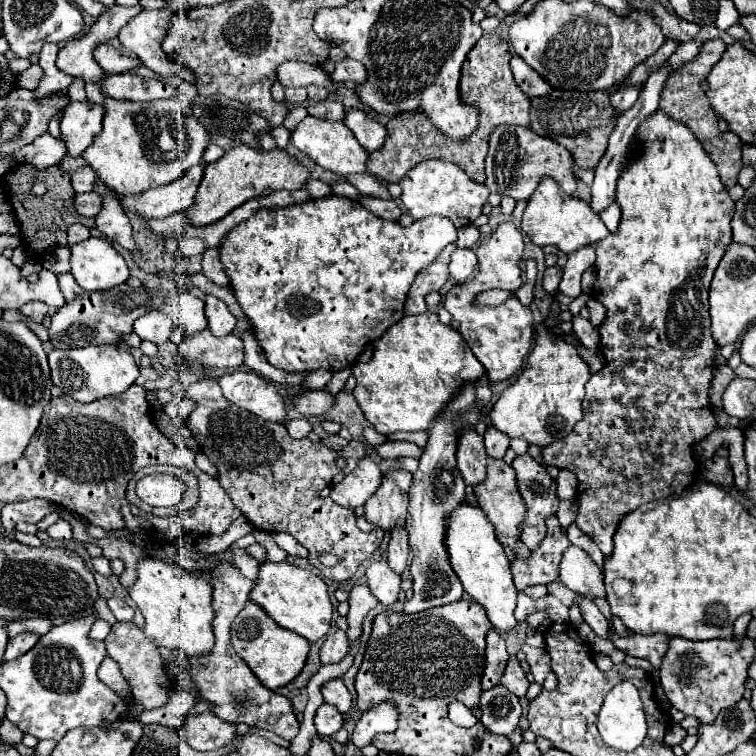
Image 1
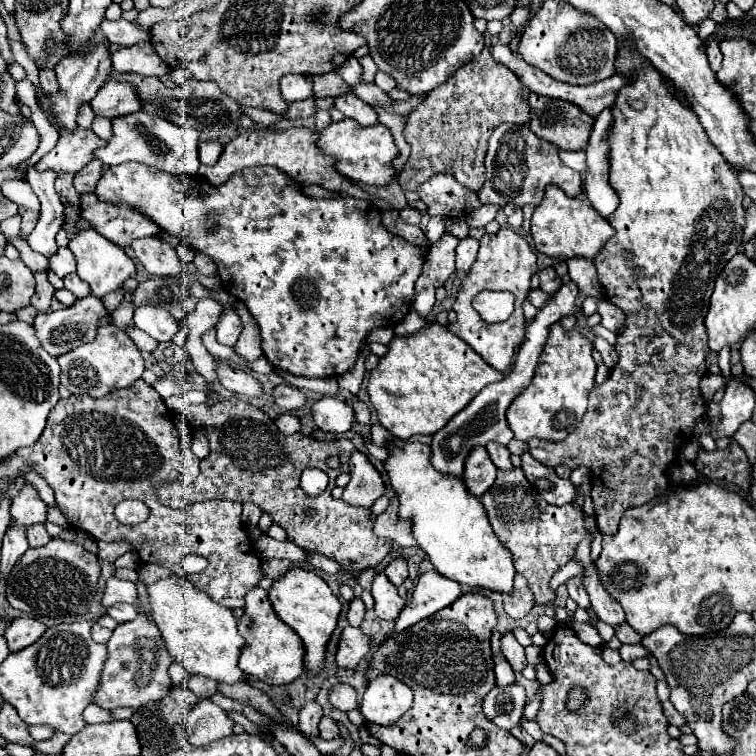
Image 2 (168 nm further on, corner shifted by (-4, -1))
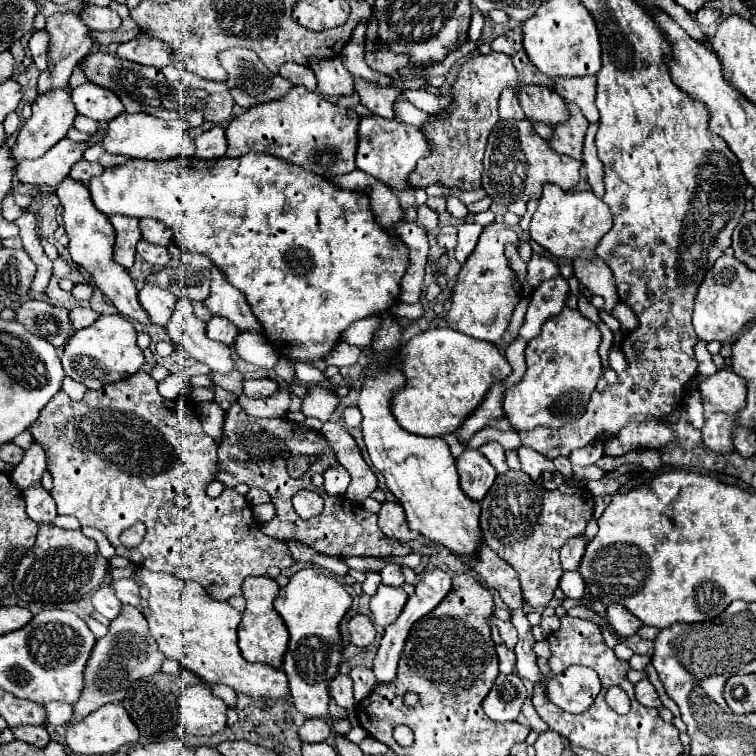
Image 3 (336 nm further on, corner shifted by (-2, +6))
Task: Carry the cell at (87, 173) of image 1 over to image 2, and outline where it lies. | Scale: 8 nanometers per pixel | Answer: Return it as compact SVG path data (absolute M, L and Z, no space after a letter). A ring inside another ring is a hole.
M93 159L79 173L75 173L73 187L77 189L77 193L93 193L97 181L101 179L101 173L103 173L103 163L99 159Z

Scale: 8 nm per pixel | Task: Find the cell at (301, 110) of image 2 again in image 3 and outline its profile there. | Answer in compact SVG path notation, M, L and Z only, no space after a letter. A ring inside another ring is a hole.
M227 48L227 50L223 50L219 54L219 62L227 70L227 74L229 74L229 78L227 78L229 94L245 110L253 108L253 106L259 106L259 104L265 104L265 102L279 100L279 98L283 98L293 88L293 84L289 80L281 78L279 74L271 76L271 84L269 84L269 70L263 66L263 62L257 58L257 54L251 52L251 50L245 50L245 48Z

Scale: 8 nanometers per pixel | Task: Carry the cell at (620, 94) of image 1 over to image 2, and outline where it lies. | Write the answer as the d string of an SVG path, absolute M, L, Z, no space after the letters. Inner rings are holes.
M605 109L595 119L591 129L589 145L585 149L587 155L587 171L585 171L585 193L591 205L603 215L609 217L619 205L617 193L609 185L609 157L607 157L607 129L611 123L611 111Z

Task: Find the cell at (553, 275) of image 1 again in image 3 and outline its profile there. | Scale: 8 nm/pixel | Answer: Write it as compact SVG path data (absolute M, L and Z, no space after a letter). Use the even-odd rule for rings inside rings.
M539 254L531 256L531 262L527 264L527 282L531 288L537 288L543 280L549 280L555 276L559 276L559 268L551 258L539 256Z

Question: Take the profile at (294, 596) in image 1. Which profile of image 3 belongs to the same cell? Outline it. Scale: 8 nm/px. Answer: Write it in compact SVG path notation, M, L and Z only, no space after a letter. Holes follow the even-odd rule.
M303 568L289 578L287 586L279 590L273 604L291 634L283 670L289 678L293 704L307 718L325 717L330 700L327 684L335 678L343 652L337 626L351 606L351 596L333 576L315 568Z

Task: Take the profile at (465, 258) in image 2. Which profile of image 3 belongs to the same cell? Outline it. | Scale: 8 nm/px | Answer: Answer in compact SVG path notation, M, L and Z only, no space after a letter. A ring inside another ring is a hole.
M463 222L463 224L459 224L457 230L459 230L459 240L455 246L455 258L463 264L467 260L467 256L473 252L483 226L479 226L475 222Z

